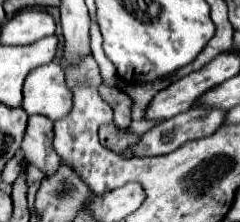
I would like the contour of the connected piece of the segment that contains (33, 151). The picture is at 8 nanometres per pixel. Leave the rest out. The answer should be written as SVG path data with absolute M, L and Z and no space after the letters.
M34 115L28 119L26 135L22 141L22 151L28 163L34 163L42 173L52 175L60 167L60 157L54 153L54 123L42 115Z

